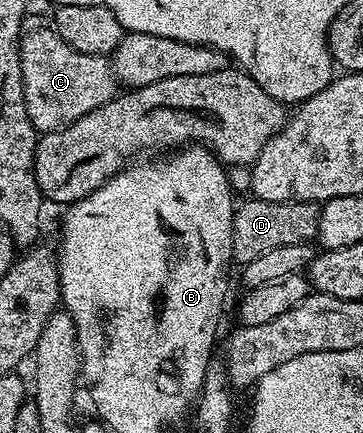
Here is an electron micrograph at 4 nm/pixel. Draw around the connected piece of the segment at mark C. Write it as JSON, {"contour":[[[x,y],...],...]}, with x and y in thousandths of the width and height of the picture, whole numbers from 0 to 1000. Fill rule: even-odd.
{"contour":[[[140,62],[83,74],[58,90],[55,143],[72,254],[102,307],[193,291],[193,282],[215,282],[215,273],[270,254],[270,245],[303,236],[322,219],[325,187],[309,169],[298,129],[226,125],[204,115],[204,106],[182,106]]]}

